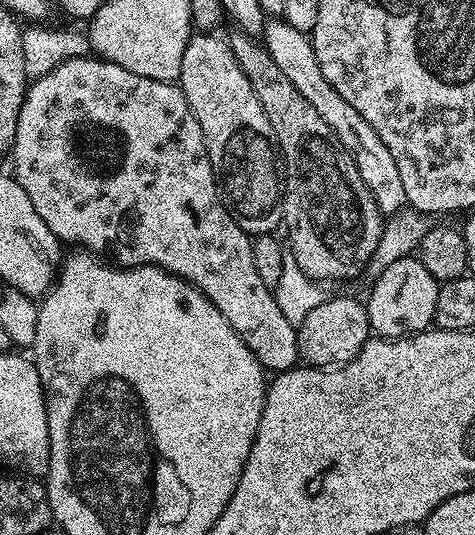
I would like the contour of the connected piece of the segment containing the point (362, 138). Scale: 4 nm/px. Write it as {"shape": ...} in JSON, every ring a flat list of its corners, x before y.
{"shape":[[275,16,264,21,261,41,267,47,269,56,273,56,277,68,285,72,289,82,303,96,321,112,321,118,325,124,329,124,335,133,335,140,349,151,353,160,357,164,357,172,361,172,361,180,369,188,377,208,384,216,394,216,404,209,407,204,405,188,401,184,401,172,397,172,397,164,393,161,393,155,389,153,389,148,385,148,385,140,373,132,373,128,349,100,345,100,325,80,325,76,319,68,319,61,315,58,315,50,311,47,311,39,304,31,293,28,282,17]]}

